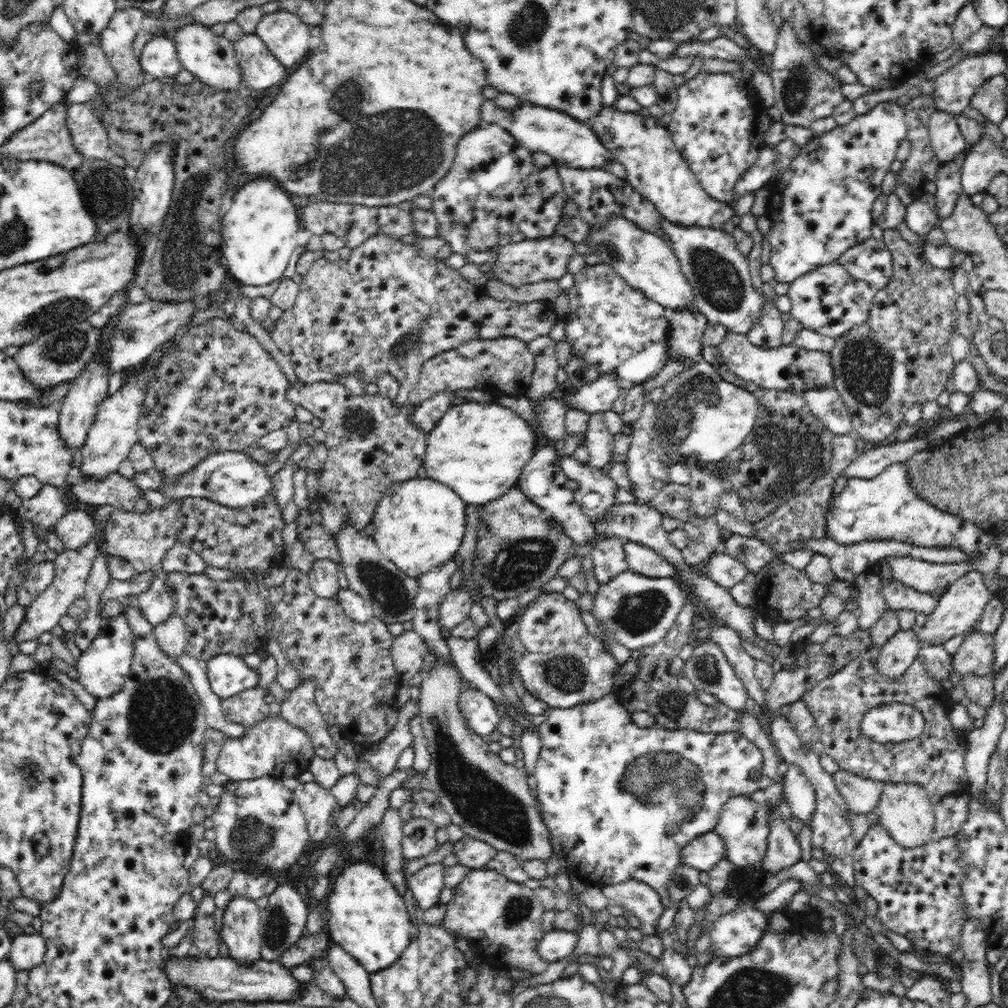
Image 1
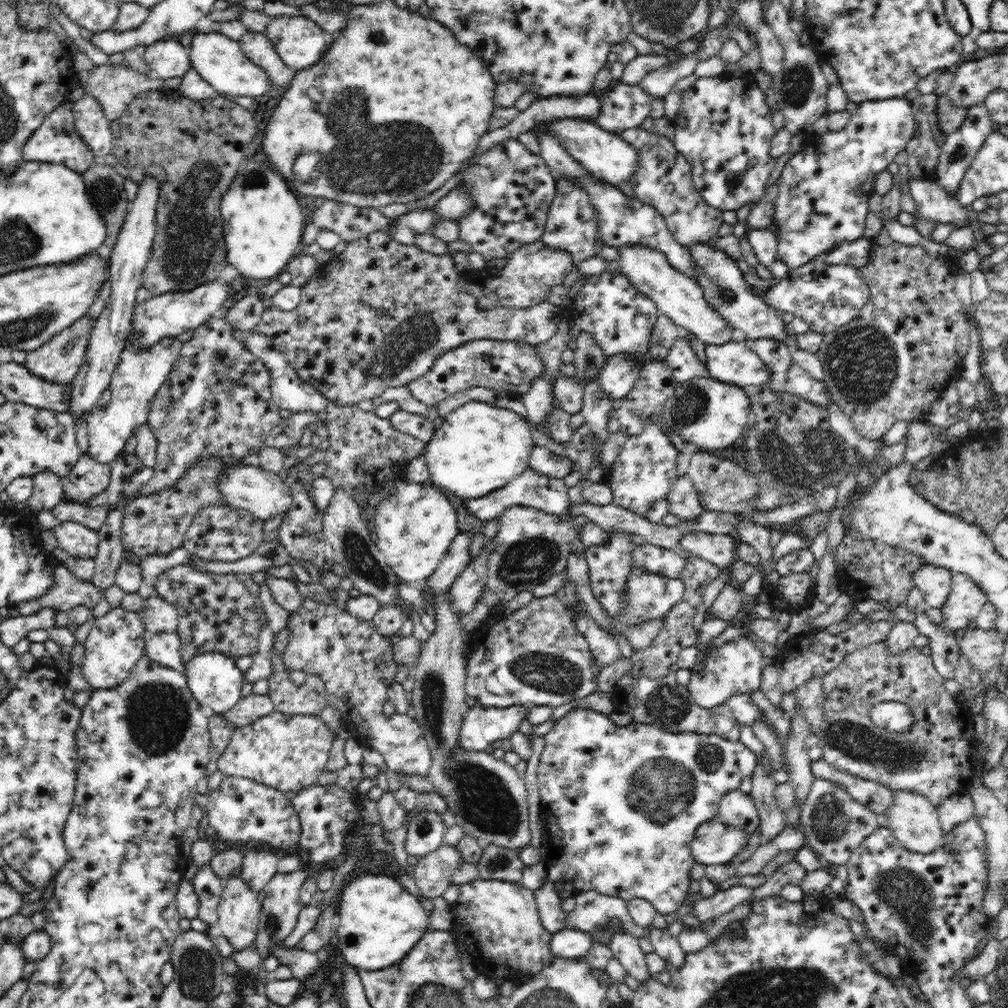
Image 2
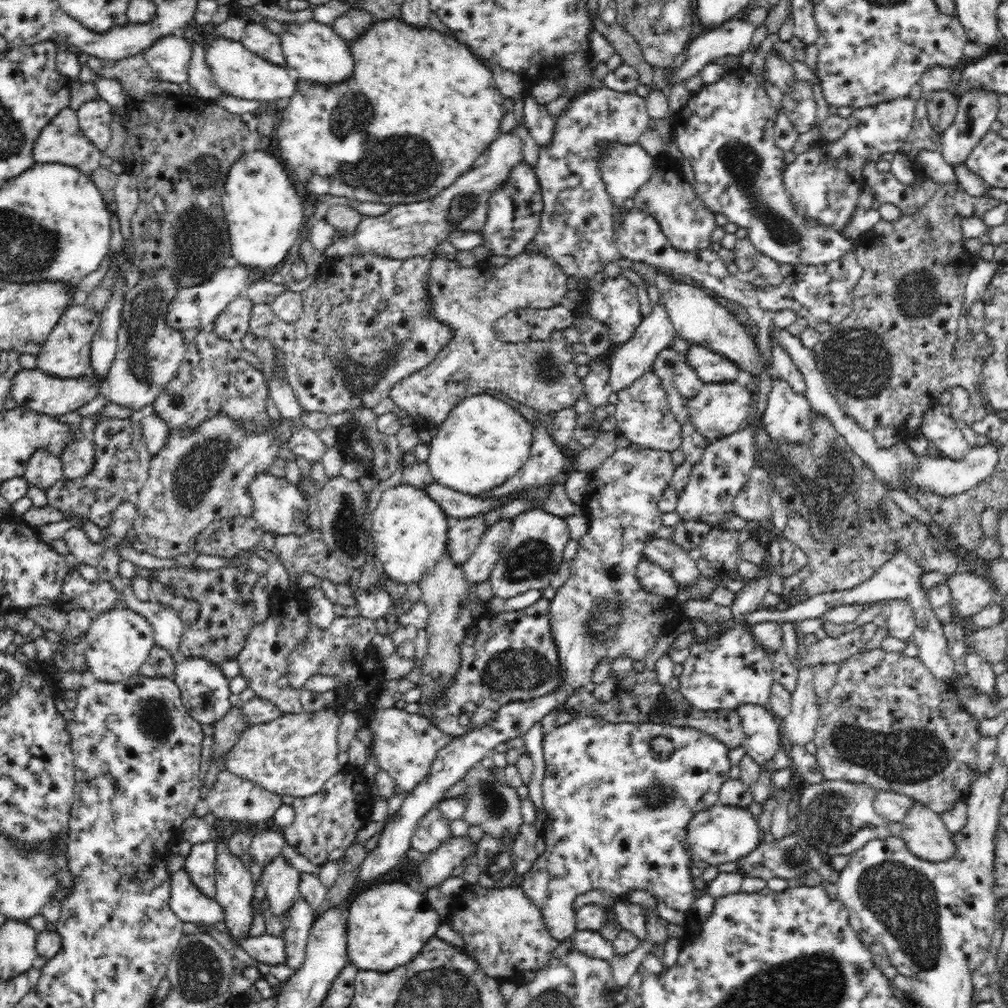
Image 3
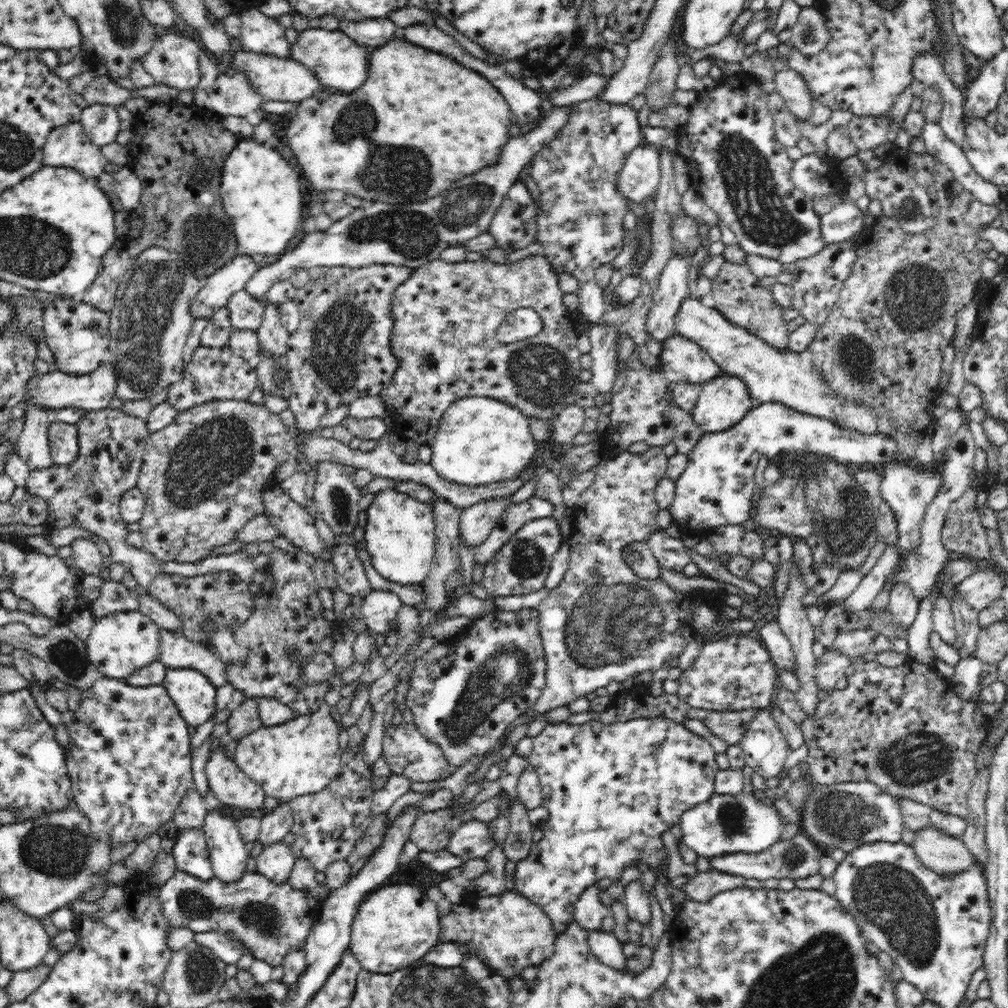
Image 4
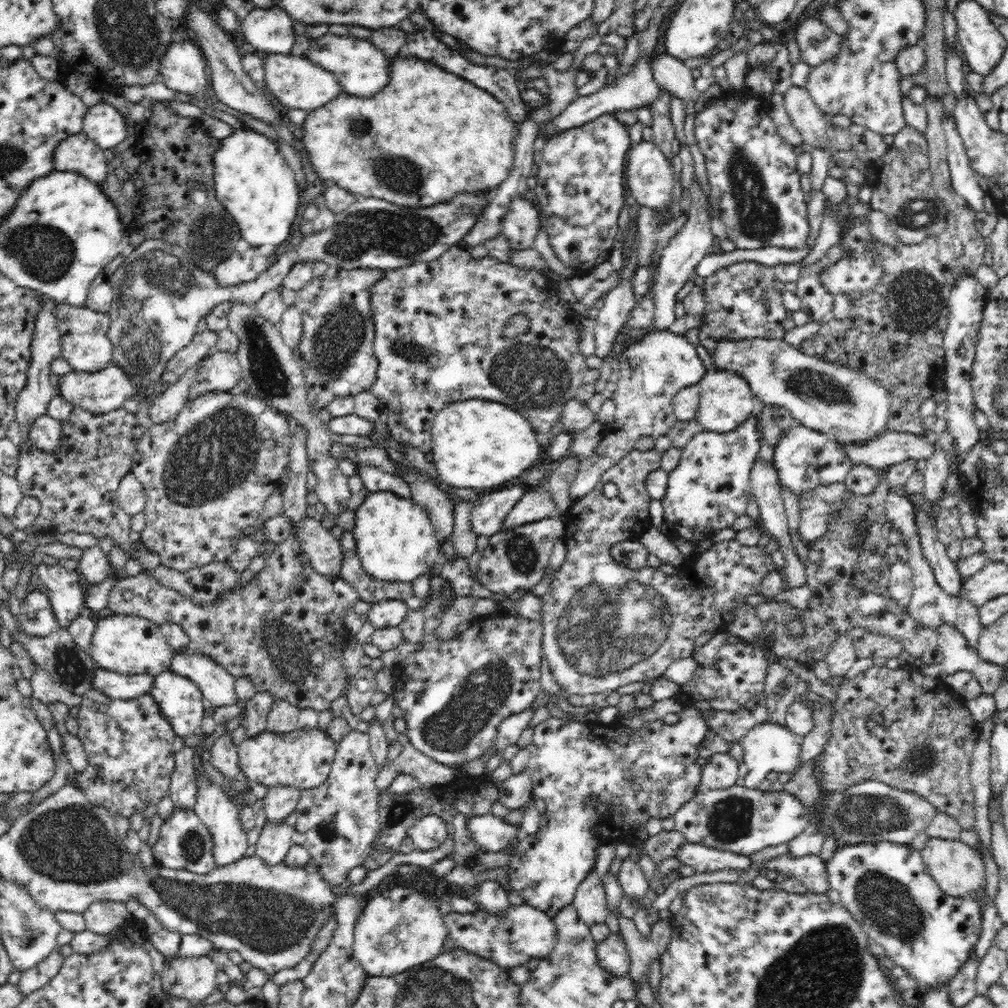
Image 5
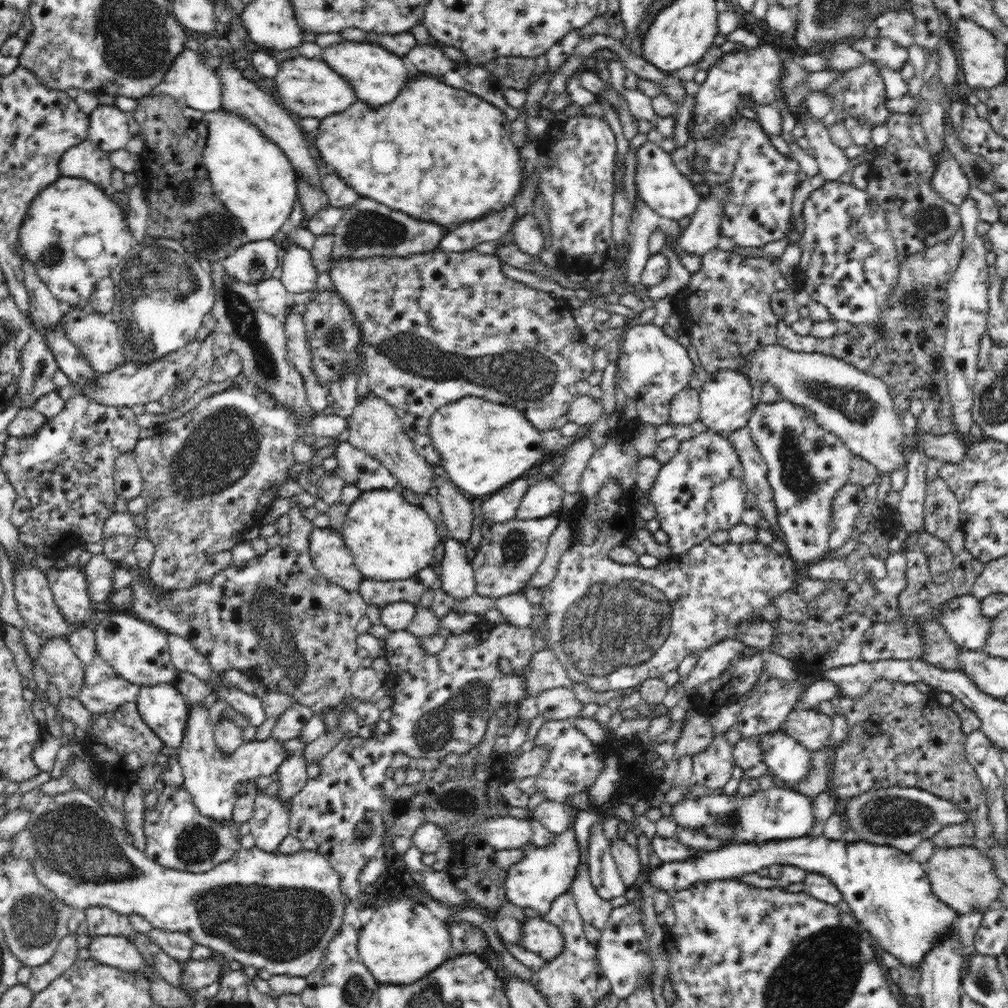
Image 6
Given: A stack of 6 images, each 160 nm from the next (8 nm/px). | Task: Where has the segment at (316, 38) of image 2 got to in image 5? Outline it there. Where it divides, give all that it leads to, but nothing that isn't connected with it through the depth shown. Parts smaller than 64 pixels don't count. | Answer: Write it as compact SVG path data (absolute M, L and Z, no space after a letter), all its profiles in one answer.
M326 33L321 39L312 40L305 57L324 70L332 72L340 81L344 92L354 96L373 97L383 91L390 80L392 60L370 41L360 38Z

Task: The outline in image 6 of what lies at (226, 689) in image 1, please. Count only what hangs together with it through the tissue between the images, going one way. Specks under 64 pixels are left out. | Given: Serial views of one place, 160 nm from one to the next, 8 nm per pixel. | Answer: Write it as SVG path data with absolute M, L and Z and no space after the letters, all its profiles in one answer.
M175 683L140 688L136 708L163 747L178 749L186 728L188 704Z

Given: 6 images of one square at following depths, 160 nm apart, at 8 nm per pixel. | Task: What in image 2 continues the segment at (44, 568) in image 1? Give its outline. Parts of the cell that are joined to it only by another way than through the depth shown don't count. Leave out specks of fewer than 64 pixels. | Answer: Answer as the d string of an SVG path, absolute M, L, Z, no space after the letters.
M57 566L53 573L53 587L46 591L44 597L12 606L9 617L36 616L46 608L66 613L76 606L93 609L104 600L104 590L94 586L92 581L77 579L65 566Z

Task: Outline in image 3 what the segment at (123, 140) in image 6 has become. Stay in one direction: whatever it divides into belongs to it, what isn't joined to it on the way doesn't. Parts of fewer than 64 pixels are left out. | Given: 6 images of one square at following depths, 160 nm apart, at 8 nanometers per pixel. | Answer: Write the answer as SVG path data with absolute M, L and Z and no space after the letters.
M98 98L82 104L77 110L77 118L82 133L100 151L104 151L112 140L114 115L111 106Z

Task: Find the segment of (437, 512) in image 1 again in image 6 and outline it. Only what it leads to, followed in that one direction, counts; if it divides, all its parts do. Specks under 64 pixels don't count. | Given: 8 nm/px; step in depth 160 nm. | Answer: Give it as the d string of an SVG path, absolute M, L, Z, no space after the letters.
M361 491L349 506L341 537L364 578L404 580L429 566L438 544L436 525L421 506L408 502L398 491Z

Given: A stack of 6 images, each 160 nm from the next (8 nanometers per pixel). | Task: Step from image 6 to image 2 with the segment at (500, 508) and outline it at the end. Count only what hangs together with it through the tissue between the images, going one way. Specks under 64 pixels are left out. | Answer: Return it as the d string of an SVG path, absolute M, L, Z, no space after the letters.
M459 530L454 536L452 544L450 544L446 554L442 557L440 564L436 570L426 579L427 588L434 595L444 595L444 592L452 586L452 583L466 565L470 562L470 543L472 533Z

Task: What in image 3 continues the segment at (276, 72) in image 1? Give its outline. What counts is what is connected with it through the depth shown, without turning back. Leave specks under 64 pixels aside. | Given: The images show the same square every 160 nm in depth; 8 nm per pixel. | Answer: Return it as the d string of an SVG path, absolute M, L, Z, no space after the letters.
M248 22L240 41L264 60L287 66L279 35L270 32L262 23Z

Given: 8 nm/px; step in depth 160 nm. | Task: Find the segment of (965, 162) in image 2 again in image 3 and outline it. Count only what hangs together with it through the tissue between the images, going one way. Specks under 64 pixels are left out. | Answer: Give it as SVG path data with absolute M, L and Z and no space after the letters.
M974 88L962 93L953 124L941 133L941 153L948 165L965 163L976 144L980 142L986 132L991 130L991 126L998 116L999 96L998 92L983 88Z

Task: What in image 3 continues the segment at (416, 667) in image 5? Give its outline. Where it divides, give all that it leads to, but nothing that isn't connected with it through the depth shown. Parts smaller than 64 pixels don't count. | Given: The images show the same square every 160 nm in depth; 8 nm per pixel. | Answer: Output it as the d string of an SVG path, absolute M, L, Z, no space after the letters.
M539 599L535 604L532 604L532 606L528 606L528 608L511 612L500 612L494 614L487 613L481 618L475 620L473 626L467 631L466 637L459 645L460 669L457 669L457 674L453 677L453 682L446 689L444 689L444 696L442 696L442 700L440 700L440 702L436 702L436 704L428 705L428 702L425 698L423 698L423 695L420 696L420 699L417 702L420 708L420 712L418 714L428 719L430 724L434 725L434 727L440 730L440 732L450 736L452 740L456 740L456 738L466 736L468 732L472 732L472 729L479 729L480 727L490 723L490 720L496 718L499 708L505 704L511 702L529 701L544 696L544 694L548 694L556 689L563 678L563 672L561 672L561 668L559 667L558 652L550 631L549 607L550 601Z

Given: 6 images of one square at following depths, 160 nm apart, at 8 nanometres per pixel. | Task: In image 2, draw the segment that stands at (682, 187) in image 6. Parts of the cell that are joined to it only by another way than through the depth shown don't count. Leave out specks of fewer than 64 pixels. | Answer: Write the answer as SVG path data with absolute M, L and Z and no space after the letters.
M576 119L560 120L560 122L548 123L550 131L558 135L560 143L579 163L595 182L610 184L619 188L624 182L631 182L640 168L640 153L633 145L624 141L621 137L604 131L602 128L590 122L580 122Z

